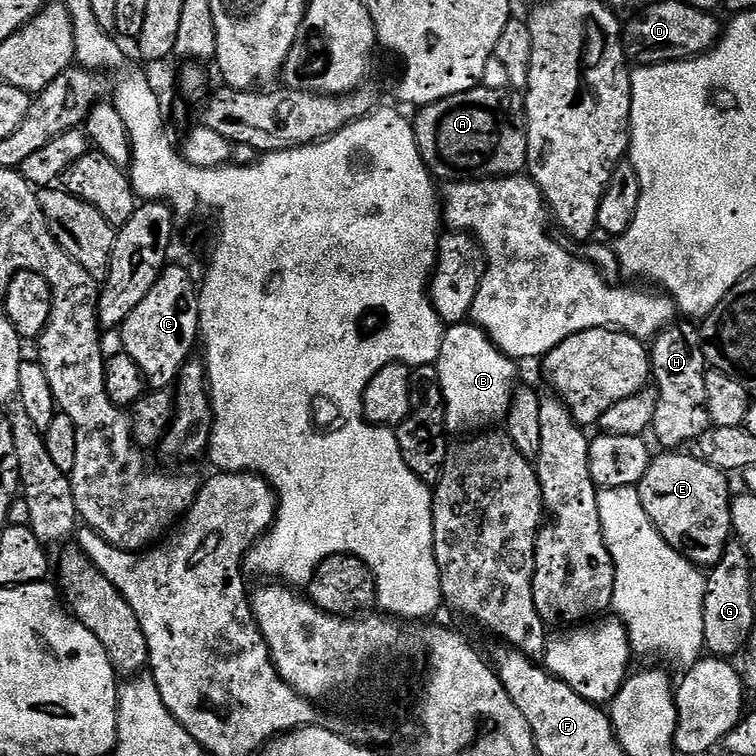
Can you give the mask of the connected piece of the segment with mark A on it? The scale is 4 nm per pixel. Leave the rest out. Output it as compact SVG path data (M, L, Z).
M483 86L479 88L471 88L462 94L454 94L445 100L439 100L433 104L425 104L419 109L420 112L414 116L414 127L416 129L416 141L418 142L418 150L420 157L424 159L424 164L428 167L428 171L433 177L440 182L455 182L465 178L479 178L482 180L490 180L498 176L515 176L523 173L528 167L528 112L524 109L524 96L519 91L513 90L511 87L502 90L490 90Z

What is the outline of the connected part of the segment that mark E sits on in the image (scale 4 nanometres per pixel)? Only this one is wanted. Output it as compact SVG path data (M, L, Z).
M668 450L663 454L653 455L652 463L649 464L646 474L638 485L642 506L650 522L654 522L658 534L662 534L667 544L674 546L674 550L681 552L690 563L697 566L711 566L718 562L718 558L722 558L724 548L730 543L730 537L733 535L732 500L730 495L728 496L729 477L699 456L695 454L683 456L684 454L680 450Z

